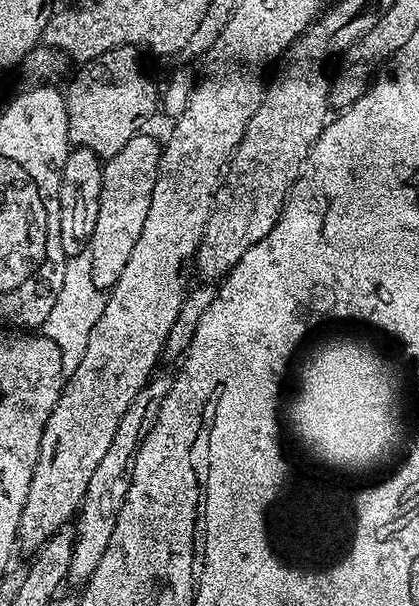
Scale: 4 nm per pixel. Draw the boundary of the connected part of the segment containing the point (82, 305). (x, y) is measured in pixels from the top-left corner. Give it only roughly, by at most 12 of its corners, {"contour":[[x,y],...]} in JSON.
{"contour":[[89,251],[69,257],[41,331],[63,373],[80,366],[107,293]]}

